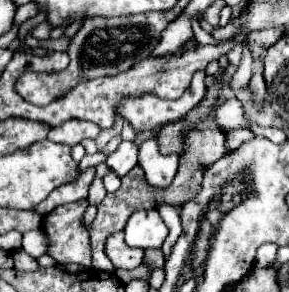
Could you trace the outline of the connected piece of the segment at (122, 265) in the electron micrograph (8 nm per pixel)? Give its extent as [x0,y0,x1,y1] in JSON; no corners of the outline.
[106,233,144,269]

